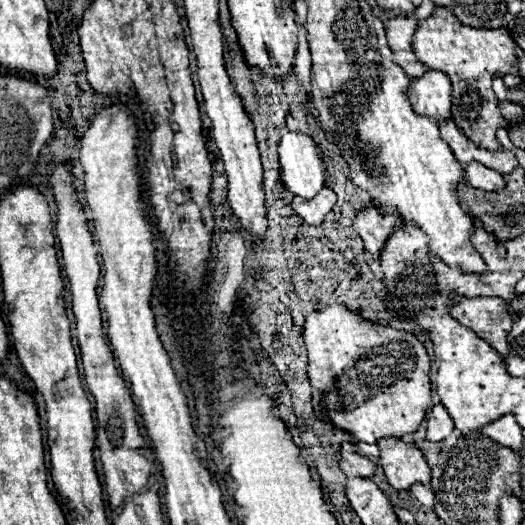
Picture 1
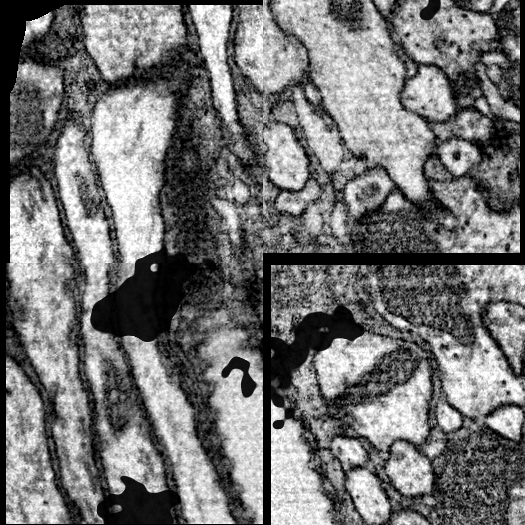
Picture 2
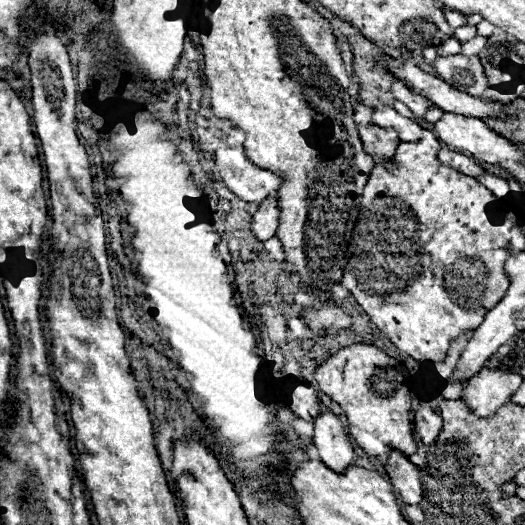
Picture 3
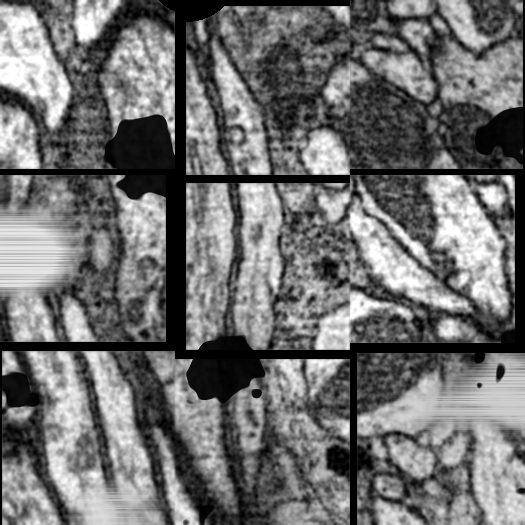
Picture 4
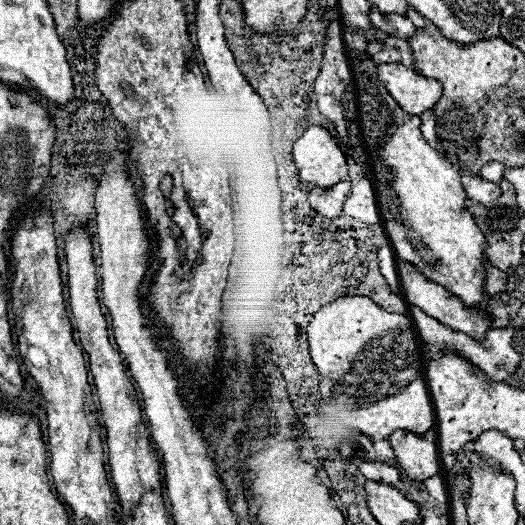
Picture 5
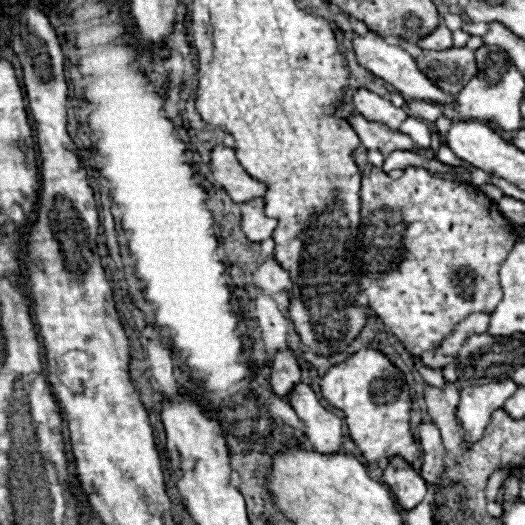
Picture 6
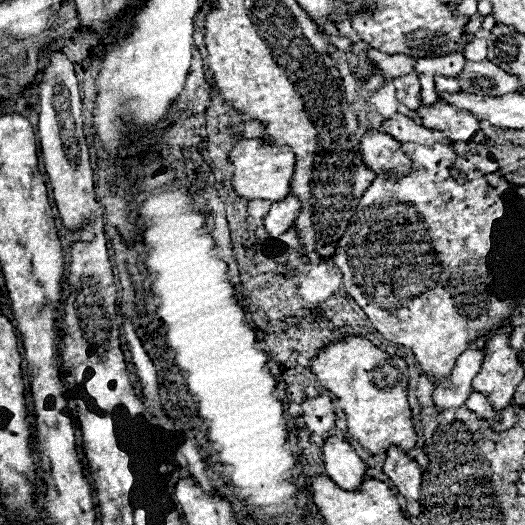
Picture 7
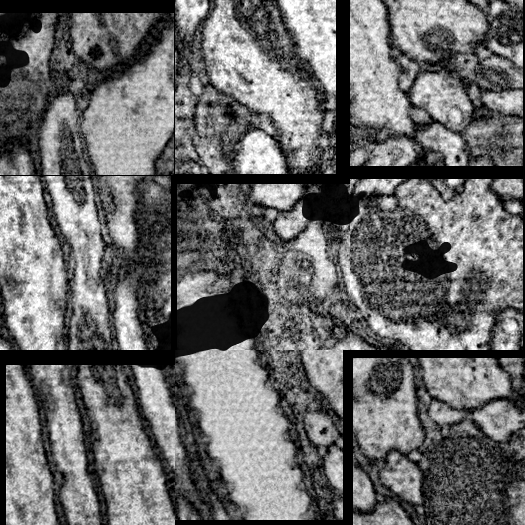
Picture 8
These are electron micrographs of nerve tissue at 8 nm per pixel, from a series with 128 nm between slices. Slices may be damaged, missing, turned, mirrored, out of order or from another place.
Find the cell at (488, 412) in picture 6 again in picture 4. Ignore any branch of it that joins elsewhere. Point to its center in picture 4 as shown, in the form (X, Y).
(391, 264)

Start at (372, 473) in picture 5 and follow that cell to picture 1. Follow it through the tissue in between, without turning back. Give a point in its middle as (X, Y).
(355, 466)

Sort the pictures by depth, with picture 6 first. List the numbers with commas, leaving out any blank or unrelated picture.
6, 3, 7, 8, 2, 1, 5, 4

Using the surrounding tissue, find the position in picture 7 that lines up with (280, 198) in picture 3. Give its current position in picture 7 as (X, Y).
(280, 198)

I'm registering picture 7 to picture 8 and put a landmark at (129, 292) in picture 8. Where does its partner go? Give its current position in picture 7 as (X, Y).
(133, 292)

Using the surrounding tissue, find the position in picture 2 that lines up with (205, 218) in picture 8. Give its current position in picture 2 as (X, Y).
(214, 214)

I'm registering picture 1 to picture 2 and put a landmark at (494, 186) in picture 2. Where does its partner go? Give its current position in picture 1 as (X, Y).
(500, 196)

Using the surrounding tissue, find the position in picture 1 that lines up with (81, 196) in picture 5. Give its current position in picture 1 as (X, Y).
(73, 197)

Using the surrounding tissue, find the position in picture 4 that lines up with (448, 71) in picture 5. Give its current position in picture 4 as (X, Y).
(458, 63)

